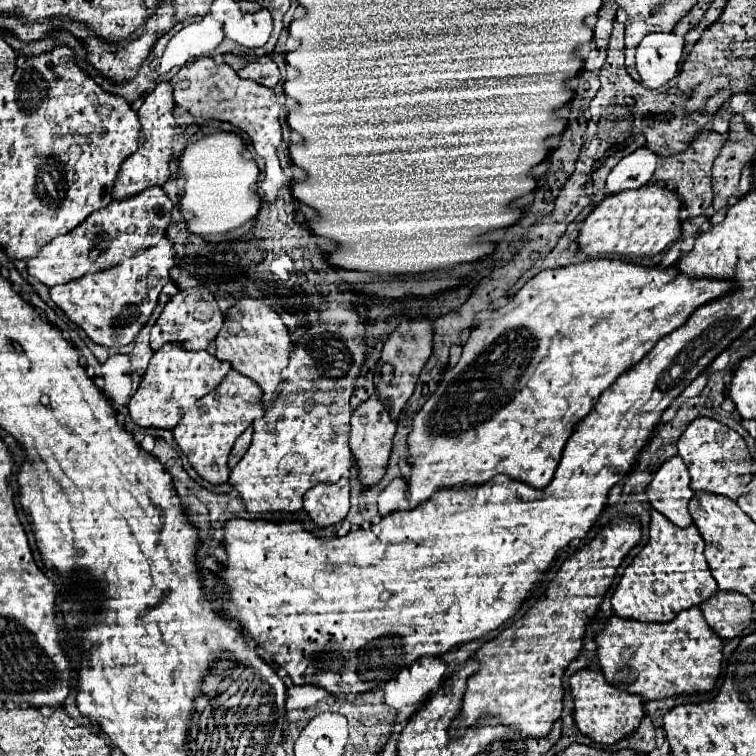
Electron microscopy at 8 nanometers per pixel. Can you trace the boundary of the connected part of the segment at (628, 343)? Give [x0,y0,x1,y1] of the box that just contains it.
[407,259,737,507]

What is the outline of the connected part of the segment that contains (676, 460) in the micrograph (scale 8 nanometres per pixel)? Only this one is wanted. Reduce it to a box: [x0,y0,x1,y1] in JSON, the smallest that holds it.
[647,455,695,527]

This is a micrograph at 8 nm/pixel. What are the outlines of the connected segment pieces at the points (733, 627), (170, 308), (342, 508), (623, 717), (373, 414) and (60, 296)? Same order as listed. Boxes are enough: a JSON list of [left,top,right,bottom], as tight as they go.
[[699,591,753,639],[151,289,223,351],[303,479,349,529],[571,669,645,745],[349,395,395,487],[49,237,173,347]]

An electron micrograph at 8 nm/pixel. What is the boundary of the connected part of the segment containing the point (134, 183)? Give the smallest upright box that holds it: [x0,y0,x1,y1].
[113,83,175,201]

